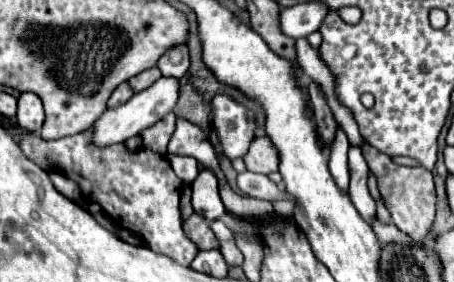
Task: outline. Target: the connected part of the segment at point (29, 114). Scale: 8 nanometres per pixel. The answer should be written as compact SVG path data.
M25 92L19 96L19 108L17 108L17 122L21 128L29 132L39 132L43 126L43 106L39 96Z

